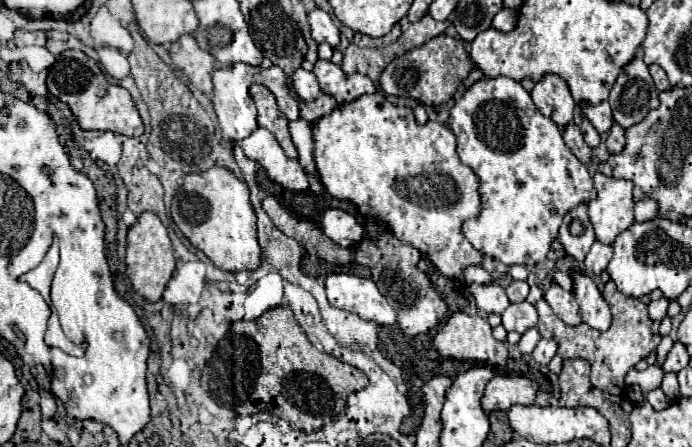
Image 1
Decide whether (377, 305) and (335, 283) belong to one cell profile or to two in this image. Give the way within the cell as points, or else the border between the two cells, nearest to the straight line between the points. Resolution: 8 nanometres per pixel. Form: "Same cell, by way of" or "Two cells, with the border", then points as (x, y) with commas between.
Same cell, by way of (362, 290)

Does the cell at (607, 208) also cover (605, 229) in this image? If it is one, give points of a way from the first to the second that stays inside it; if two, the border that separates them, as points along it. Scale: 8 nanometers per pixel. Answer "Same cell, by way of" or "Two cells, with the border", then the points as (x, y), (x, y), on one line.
Same cell, by way of (607, 219)

